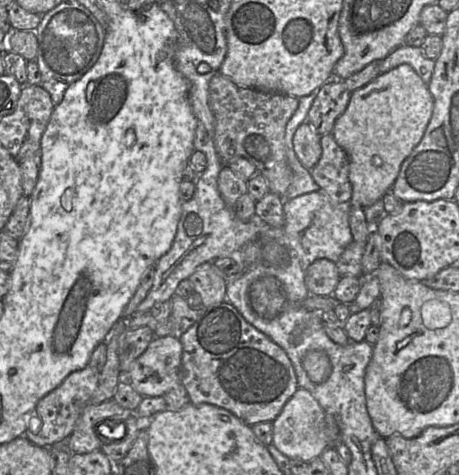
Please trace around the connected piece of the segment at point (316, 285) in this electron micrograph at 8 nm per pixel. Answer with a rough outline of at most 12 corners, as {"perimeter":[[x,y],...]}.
{"perimeter":[[320,258],[306,270],[309,293],[331,296],[341,278],[336,262]]}

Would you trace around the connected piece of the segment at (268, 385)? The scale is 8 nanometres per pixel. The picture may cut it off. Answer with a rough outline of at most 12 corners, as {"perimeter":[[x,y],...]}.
{"perimeter":[[228,301],[181,336],[193,404],[272,422],[298,389],[288,355]]}

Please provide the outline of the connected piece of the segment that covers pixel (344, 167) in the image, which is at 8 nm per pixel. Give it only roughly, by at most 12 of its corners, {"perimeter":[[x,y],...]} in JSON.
{"perimeter":[[321,136],[311,175],[333,202],[352,197],[348,156]]}

